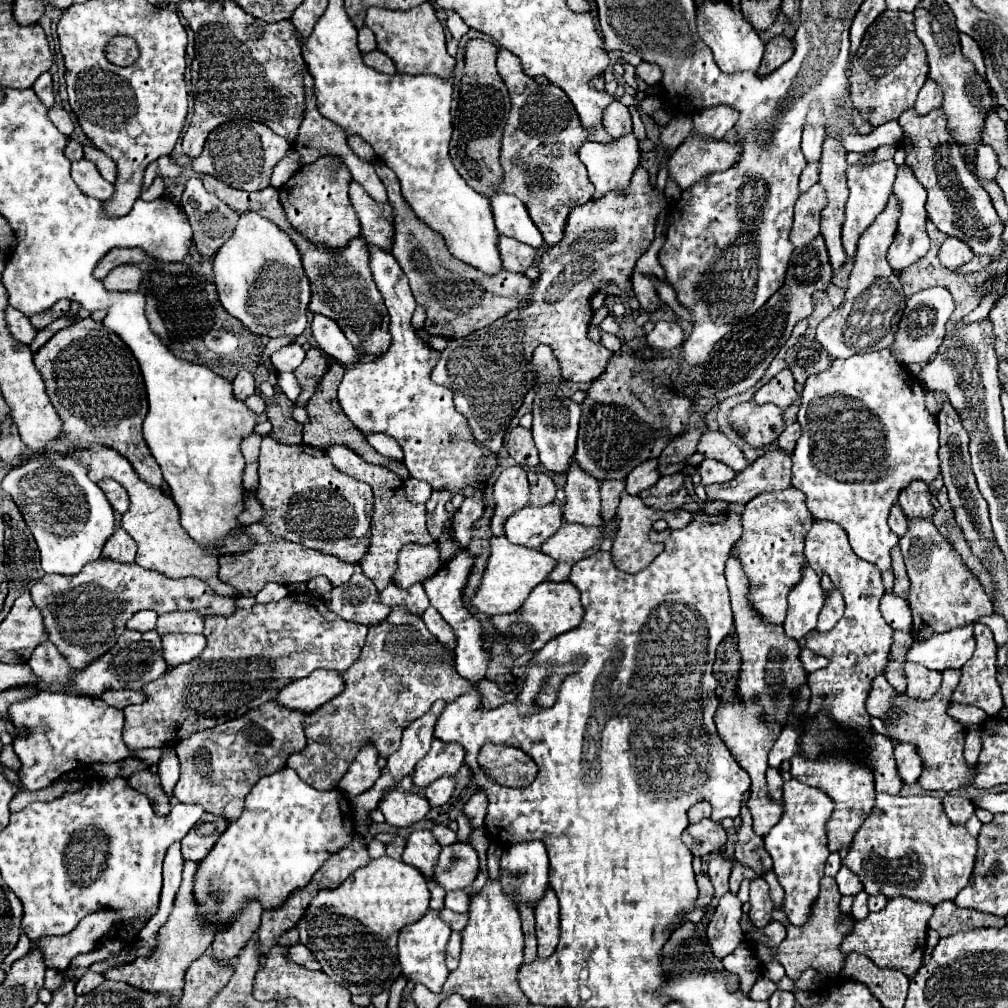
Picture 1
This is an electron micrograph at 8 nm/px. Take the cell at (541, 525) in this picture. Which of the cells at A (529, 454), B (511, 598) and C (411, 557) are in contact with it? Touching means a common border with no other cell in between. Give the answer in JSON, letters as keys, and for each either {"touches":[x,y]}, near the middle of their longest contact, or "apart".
{"A":"apart","B":{"touches":[521,545]},"C":"apart"}

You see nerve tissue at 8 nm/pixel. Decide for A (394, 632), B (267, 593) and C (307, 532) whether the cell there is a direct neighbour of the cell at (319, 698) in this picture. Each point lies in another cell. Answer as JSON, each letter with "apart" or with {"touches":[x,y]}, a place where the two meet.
{"A":{"touches":[332,697]},"B":"apart","C":"apart"}

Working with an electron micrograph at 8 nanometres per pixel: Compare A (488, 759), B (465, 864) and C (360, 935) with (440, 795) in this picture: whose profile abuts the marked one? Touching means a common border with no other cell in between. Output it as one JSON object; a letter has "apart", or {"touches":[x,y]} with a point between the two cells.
{"A":"apart","B":"apart","C":"apart"}

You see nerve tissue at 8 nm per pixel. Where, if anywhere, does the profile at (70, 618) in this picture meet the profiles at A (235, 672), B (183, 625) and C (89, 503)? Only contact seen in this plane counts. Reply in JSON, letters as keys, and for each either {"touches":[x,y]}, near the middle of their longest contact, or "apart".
{"A":{"touches":[221,615]},"B":{"touches":[184,611]},"C":{"touches":[73,574]}}

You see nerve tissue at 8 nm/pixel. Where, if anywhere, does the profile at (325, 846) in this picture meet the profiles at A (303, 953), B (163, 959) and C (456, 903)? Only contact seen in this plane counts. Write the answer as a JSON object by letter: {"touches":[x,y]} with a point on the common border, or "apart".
{"A":"apart","B":{"touches":[196,902]},"C":"apart"}

